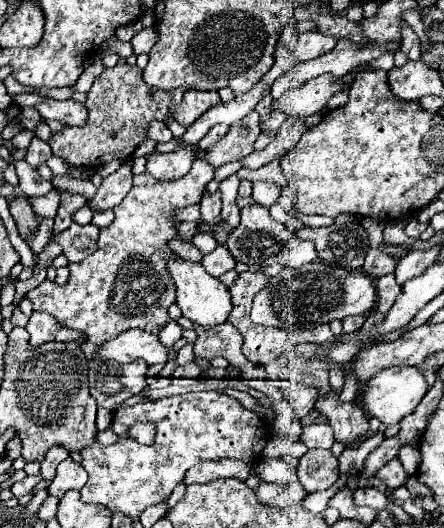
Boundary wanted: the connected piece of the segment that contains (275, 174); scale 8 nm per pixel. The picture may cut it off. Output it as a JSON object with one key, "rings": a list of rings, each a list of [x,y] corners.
{"rings":[[[274,160],[268,165],[264,165],[256,170],[241,168],[236,174],[240,179],[246,179],[251,182],[269,181],[281,187],[287,185],[287,180],[282,174],[279,160]]]}

